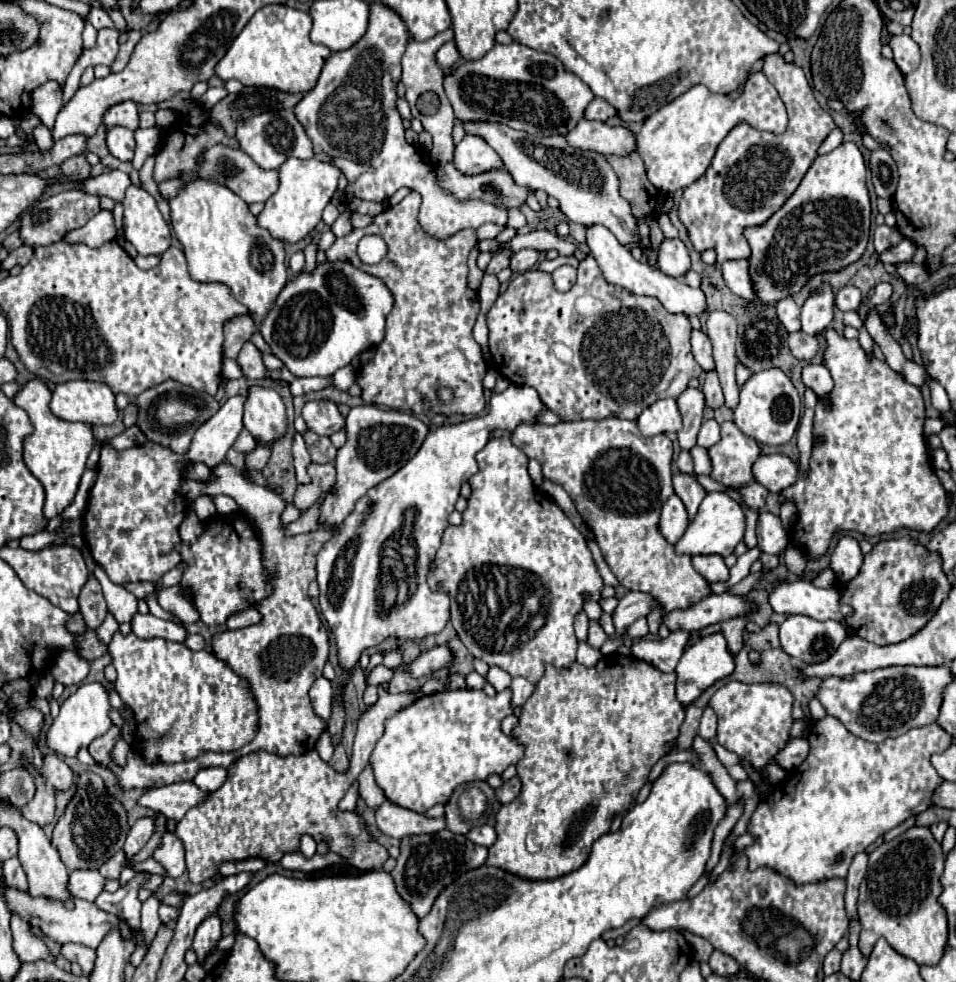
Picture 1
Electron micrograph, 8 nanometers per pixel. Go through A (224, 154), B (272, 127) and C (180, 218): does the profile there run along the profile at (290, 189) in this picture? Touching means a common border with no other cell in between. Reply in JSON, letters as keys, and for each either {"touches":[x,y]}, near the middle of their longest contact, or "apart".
{"A":{"touches":[277,186]},"B":{"touches":[296,158]},"C":{"touches":[269,232]}}

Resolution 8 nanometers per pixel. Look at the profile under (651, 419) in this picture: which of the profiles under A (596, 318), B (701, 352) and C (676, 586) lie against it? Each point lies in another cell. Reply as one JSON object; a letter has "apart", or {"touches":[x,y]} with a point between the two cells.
{"A":{"touches":[655,402]},"B":"apart","C":{"touches":[647,436]}}

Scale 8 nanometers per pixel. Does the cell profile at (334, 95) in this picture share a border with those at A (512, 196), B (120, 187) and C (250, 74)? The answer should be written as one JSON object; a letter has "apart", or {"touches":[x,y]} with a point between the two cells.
{"A":{"touches":[465,198]},"B":"apart","C":{"touches":[319,75]}}

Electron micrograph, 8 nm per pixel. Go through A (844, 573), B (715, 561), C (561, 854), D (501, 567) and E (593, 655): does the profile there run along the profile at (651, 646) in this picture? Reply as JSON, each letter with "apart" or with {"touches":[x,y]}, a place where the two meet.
{"A":"apart","B":"apart","C":{"touches":[651,664]},"D":"apart","E":"apart"}

